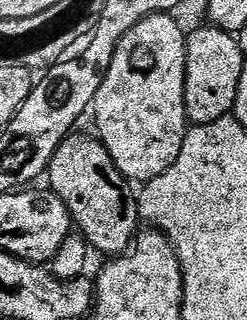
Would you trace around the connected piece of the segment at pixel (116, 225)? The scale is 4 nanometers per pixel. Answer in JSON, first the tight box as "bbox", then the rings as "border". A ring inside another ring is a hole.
{"bbox":[47,132,141,256],"border":[[[80,132],[70,134],[52,157],[47,171],[48,178],[49,188],[67,204],[74,223],[94,251],[99,250],[105,254],[104,256],[119,256],[130,249],[141,226],[136,193],[129,180],[119,172],[119,168],[116,168],[114,160],[105,146],[101,144],[100,139],[92,135],[85,136]]]}

